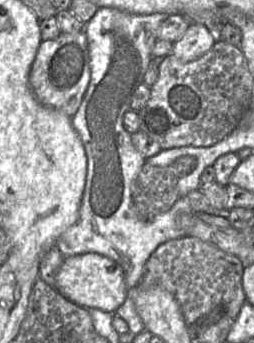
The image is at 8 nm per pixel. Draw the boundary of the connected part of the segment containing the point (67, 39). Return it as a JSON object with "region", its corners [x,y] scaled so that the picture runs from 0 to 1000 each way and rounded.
{"region":[[[331,87],[236,96],[217,114],[161,120],[118,201],[114,245],[165,303],[287,341],[323,297],[350,233],[350,155]]]}

